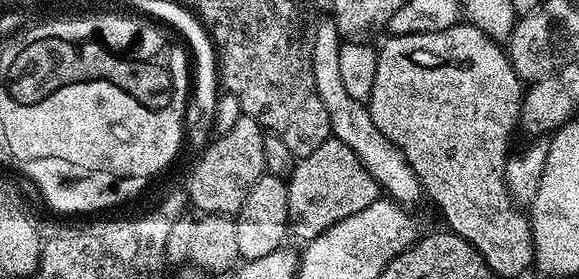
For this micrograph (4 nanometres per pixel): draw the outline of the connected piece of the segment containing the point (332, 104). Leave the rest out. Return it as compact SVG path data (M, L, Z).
M333 19L319 20L316 24L316 43L312 45L312 79L316 79L316 95L320 95L320 103L324 103L324 111L328 111L330 132L340 143L348 143L352 151L360 159L362 166L376 179L379 190L389 200L403 207L414 207L418 200L423 200L424 190L420 179L416 179L416 171L408 167L408 159L394 146L372 123L369 108L363 102L352 99L340 76L340 47L342 36Z

